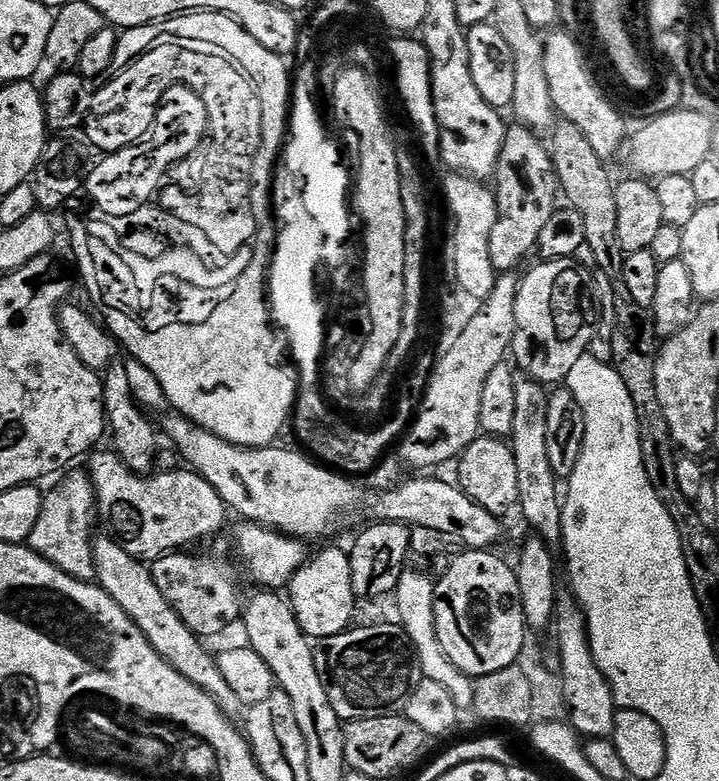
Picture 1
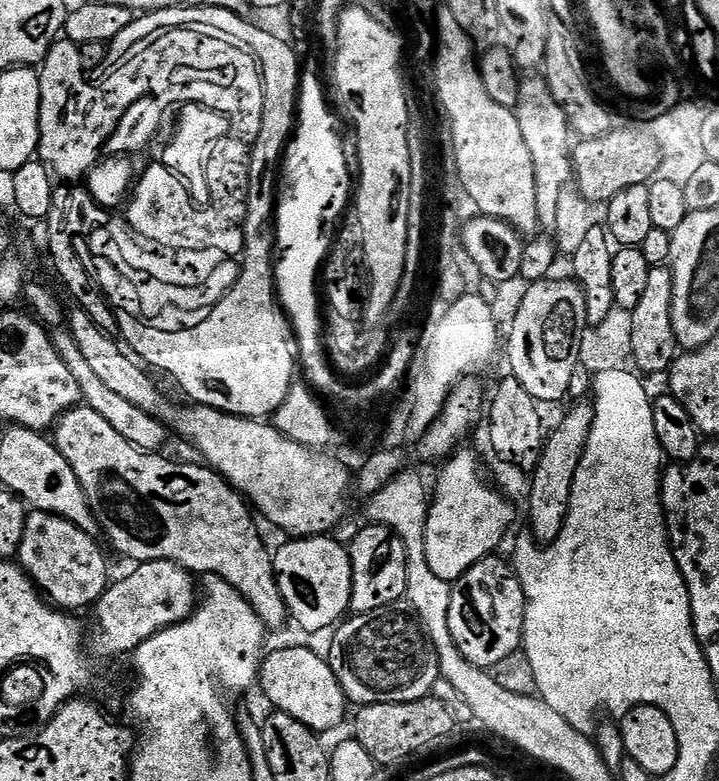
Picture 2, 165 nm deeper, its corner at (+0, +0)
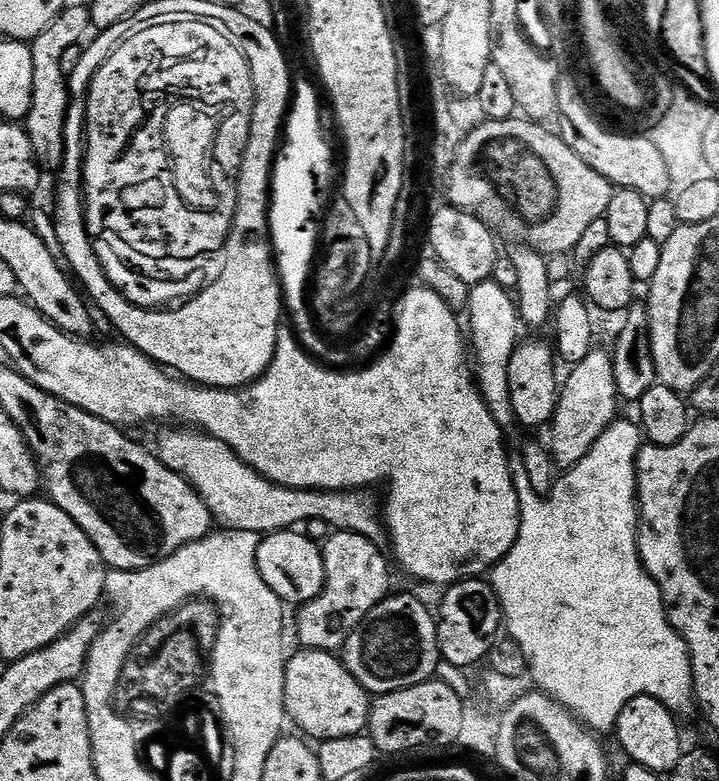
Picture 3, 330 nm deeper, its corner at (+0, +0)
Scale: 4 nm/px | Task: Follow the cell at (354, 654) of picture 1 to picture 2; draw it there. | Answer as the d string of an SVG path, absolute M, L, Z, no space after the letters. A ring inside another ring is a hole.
M381 610L365 612L345 619L331 633L332 645L326 651L328 665L334 670L334 678L338 680L345 697L356 706L365 704L401 704L421 700L431 693L432 687L440 679L440 667L432 643L425 636L423 627L407 611Z

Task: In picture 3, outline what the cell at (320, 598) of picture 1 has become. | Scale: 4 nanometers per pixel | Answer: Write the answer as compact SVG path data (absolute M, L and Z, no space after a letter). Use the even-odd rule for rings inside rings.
M285 530L265 535L256 551L256 568L262 574L266 586L270 586L276 597L289 605L308 604L318 598L324 589L326 570L321 545L300 530Z

